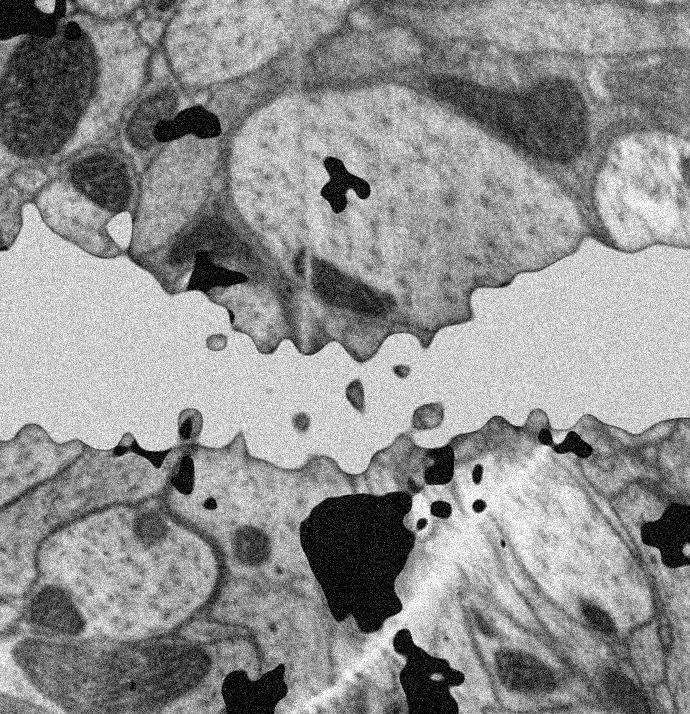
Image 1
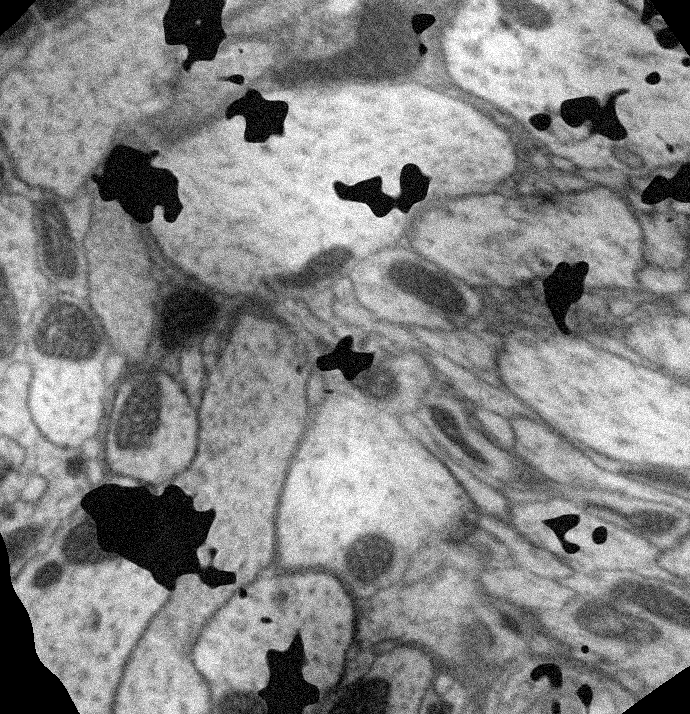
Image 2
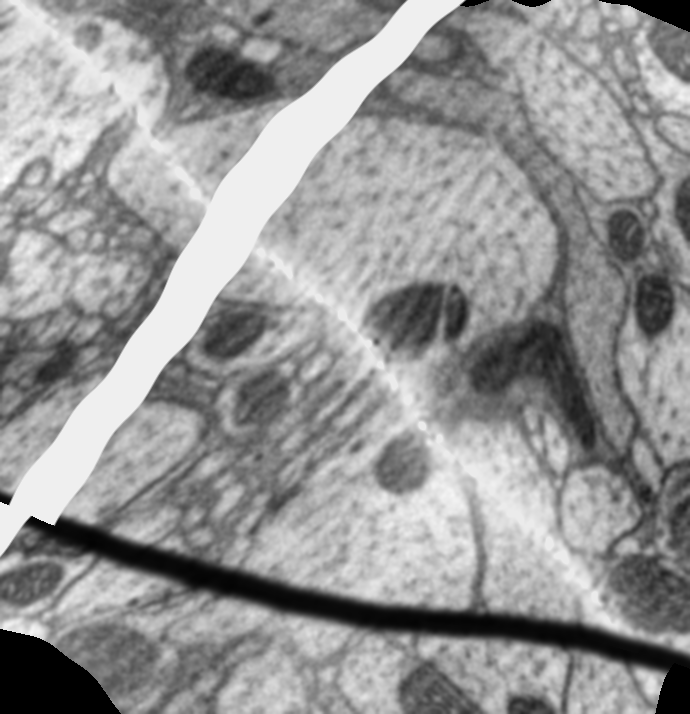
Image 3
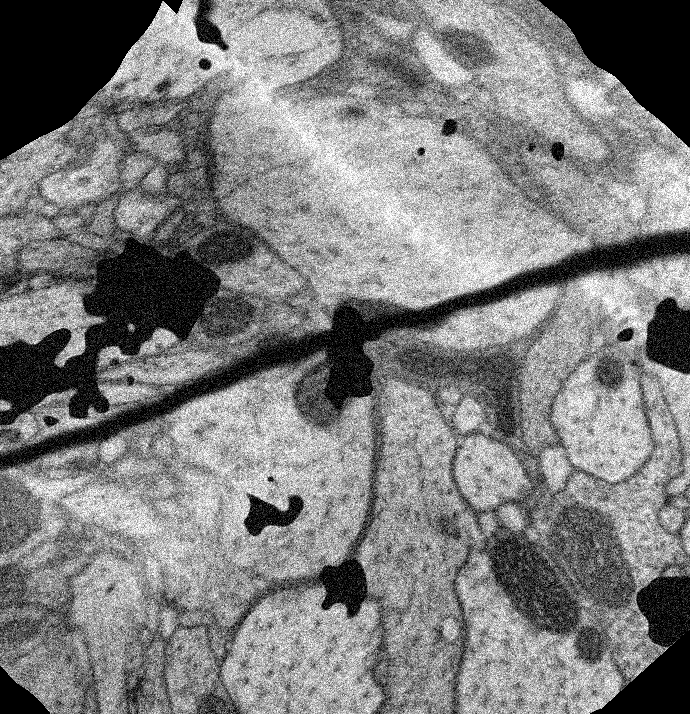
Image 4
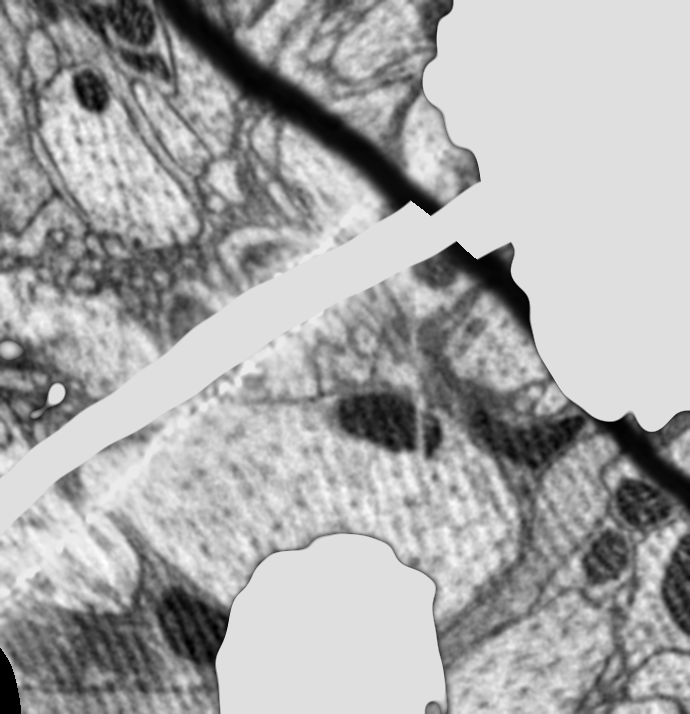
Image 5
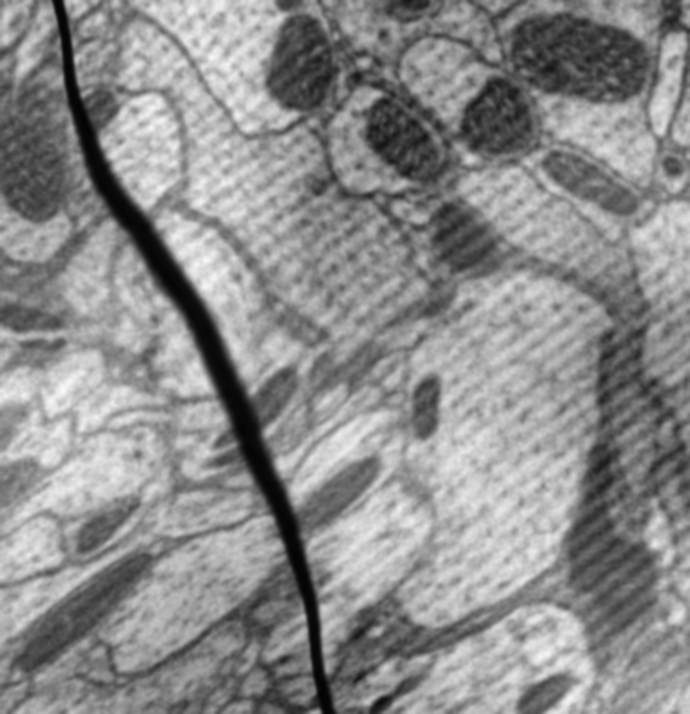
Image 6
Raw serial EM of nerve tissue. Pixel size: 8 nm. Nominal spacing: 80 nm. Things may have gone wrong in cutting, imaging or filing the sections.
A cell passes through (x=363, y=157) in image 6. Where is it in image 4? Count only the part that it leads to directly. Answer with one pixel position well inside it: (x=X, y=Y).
(x=488, y=469)

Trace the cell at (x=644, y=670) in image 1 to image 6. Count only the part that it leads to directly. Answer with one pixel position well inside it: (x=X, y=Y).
(x=95, y=665)

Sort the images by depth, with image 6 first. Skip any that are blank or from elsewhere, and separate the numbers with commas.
6, 2, 1, 5, 3, 4

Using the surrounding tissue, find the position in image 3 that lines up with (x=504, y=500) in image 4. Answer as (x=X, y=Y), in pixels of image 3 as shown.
(x=611, y=540)

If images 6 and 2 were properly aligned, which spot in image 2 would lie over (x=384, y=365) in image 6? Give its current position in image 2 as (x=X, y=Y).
(x=316, y=307)

